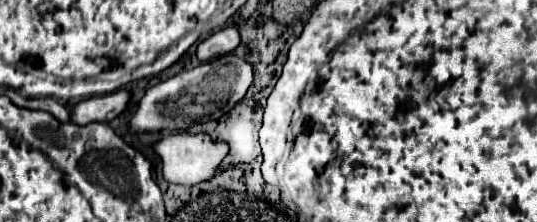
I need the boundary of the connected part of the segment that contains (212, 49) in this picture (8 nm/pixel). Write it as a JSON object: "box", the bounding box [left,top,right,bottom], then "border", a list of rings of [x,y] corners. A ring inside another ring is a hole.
{"box":[197,27,239,61],"border":[[[223,27],[199,43],[197,57],[201,61],[211,61],[231,53],[237,45],[239,45],[239,31],[235,27]]]}

